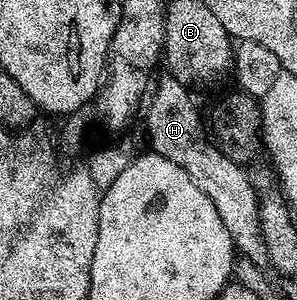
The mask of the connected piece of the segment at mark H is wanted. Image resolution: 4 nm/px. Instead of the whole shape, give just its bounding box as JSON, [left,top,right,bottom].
[144,73,268,268]

